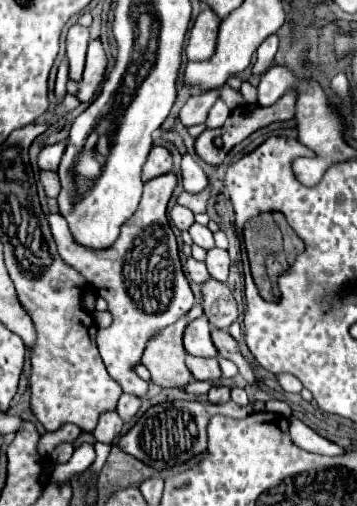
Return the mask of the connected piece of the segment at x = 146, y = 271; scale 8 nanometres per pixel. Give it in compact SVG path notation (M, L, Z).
M173 172L145 182L143 198L137 212L121 226L121 234L115 244L101 250L87 248L75 242L73 234L69 232L67 220L59 212L49 214L49 226L61 258L75 270L81 270L81 274L85 274L85 280L89 284L95 284L97 296L103 296L109 302L113 324L97 332L97 348L107 366L107 372L123 388L123 392L139 398L147 394L149 384L133 372L133 366L141 362L147 338L155 330L173 324L195 304L189 280L181 270L177 240L167 220L167 204L175 186L177 176Z

